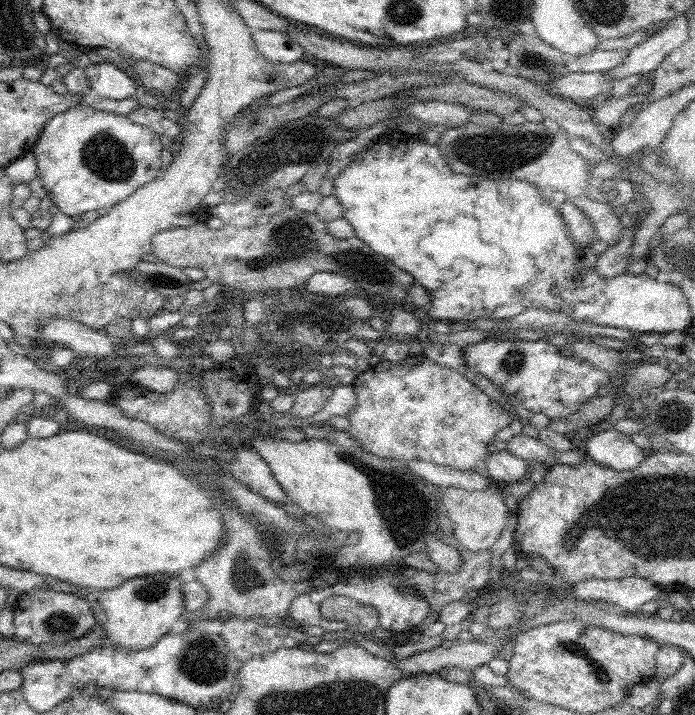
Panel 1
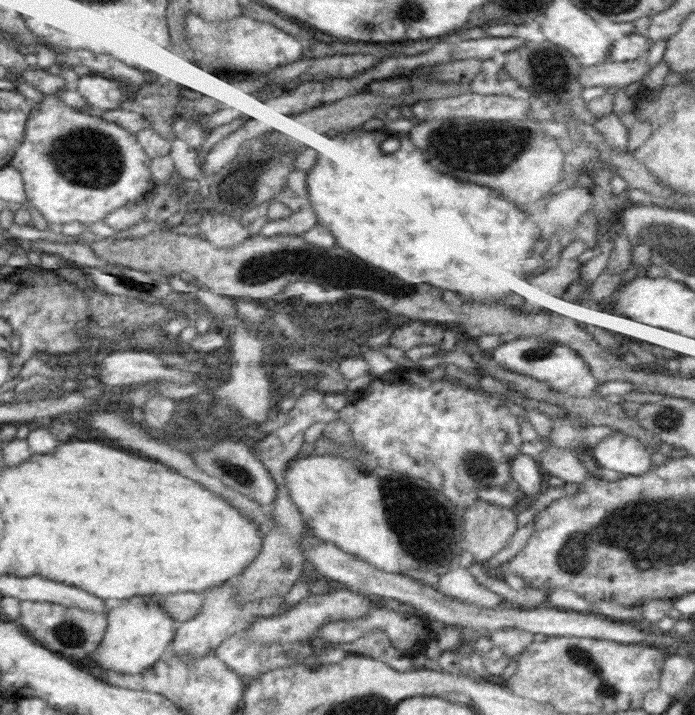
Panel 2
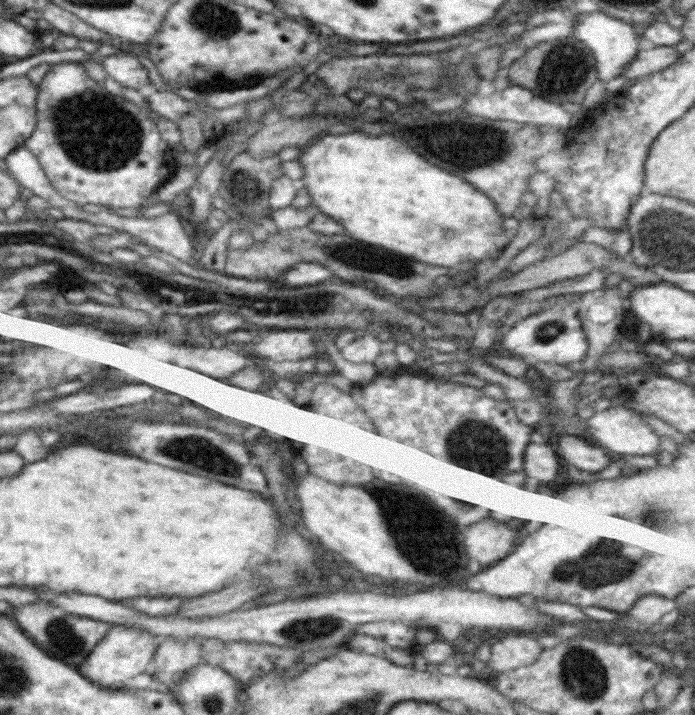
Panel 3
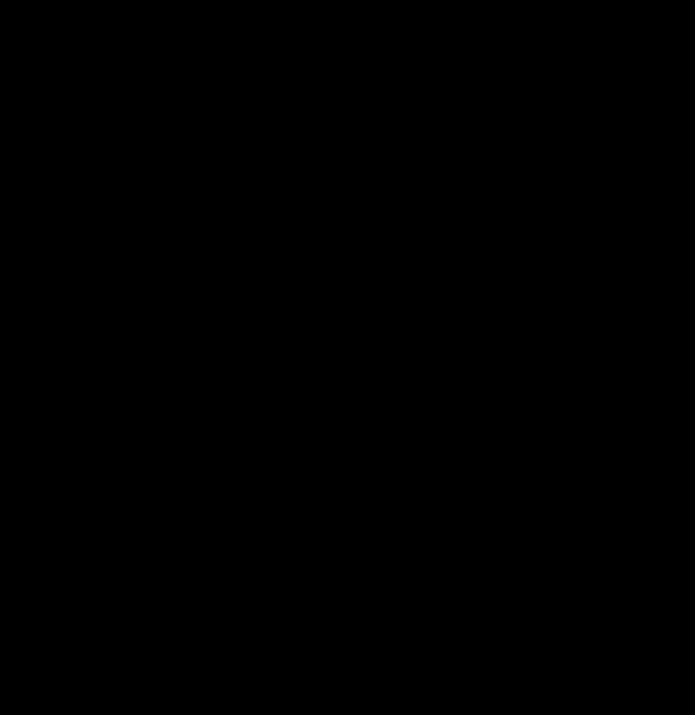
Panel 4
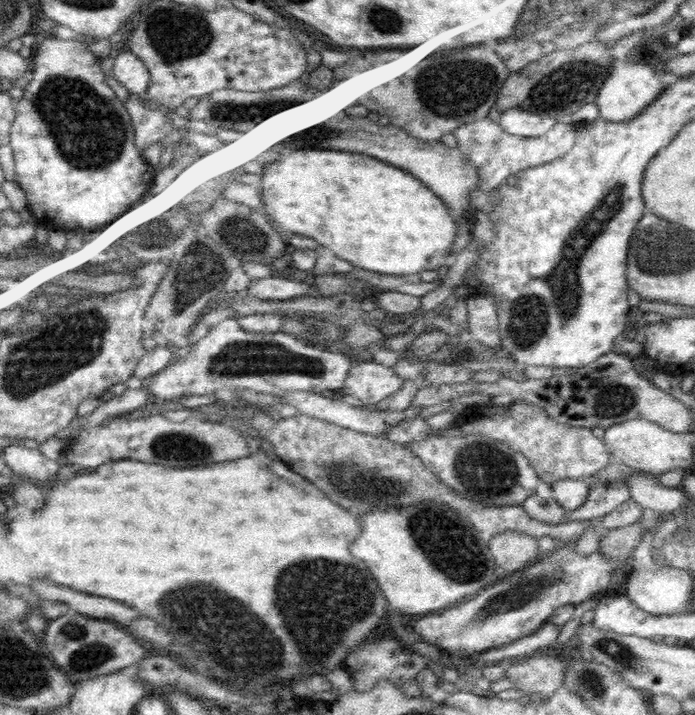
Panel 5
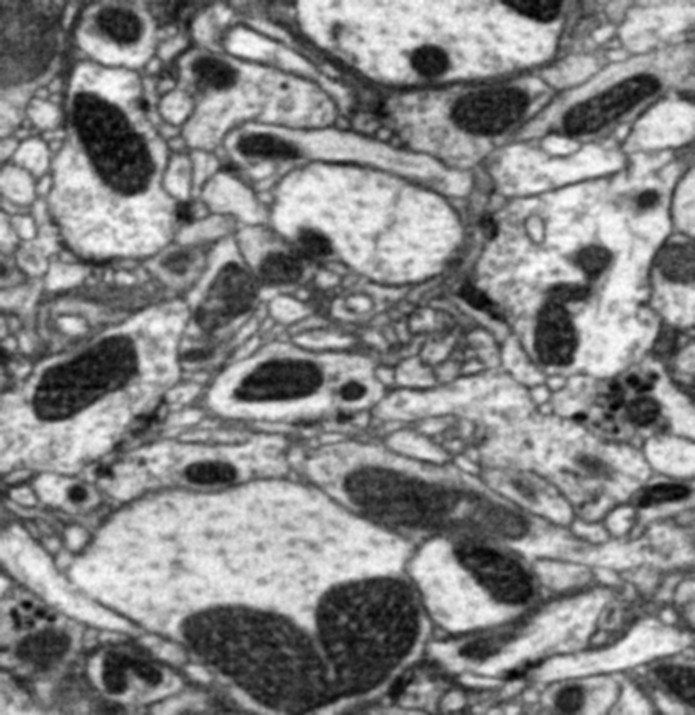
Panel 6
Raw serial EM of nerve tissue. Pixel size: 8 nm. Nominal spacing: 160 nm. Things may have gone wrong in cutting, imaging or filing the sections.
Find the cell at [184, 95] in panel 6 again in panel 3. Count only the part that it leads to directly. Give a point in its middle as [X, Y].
[121, 68]

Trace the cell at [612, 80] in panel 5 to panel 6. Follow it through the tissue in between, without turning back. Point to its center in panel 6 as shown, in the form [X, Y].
[673, 122]

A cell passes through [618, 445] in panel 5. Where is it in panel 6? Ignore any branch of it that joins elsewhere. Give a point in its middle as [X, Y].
[673, 457]

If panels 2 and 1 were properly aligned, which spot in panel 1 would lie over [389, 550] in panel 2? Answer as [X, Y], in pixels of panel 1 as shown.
[385, 541]

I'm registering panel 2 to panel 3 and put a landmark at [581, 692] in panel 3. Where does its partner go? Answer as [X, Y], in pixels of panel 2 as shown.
[587, 694]

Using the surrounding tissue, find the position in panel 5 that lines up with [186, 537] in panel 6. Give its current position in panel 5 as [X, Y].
[150, 517]

